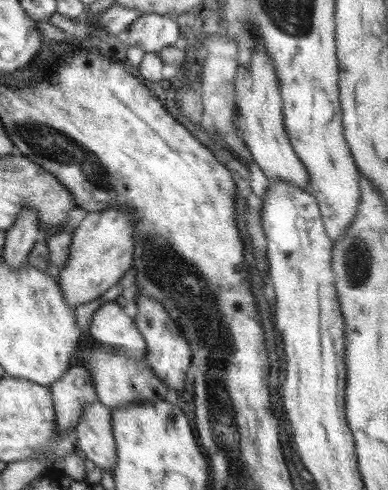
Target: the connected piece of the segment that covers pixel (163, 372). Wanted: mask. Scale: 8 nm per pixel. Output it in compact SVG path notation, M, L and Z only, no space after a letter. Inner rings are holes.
M138 290L136 296L138 311L134 318L134 324L145 338L147 348L146 364L168 388L172 388L178 394L184 390L186 373L191 366L193 356L190 346L184 340L178 324L168 316L166 308L158 300L142 294L140 290Z

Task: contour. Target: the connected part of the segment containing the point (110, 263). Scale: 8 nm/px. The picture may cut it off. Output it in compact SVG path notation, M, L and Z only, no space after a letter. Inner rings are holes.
M111 209L88 213L80 225L74 228L68 259L59 268L56 279L66 304L75 308L112 290L125 273L133 268L134 245L134 220L129 211Z

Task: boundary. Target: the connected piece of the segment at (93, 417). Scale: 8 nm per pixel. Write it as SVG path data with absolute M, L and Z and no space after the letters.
M99 401L84 405L81 409L79 423L74 427L73 436L76 438L76 445L86 455L86 458L92 460L102 472L109 471L113 474L118 456L116 456L116 444L112 434L112 422L110 422L111 412L107 406Z

